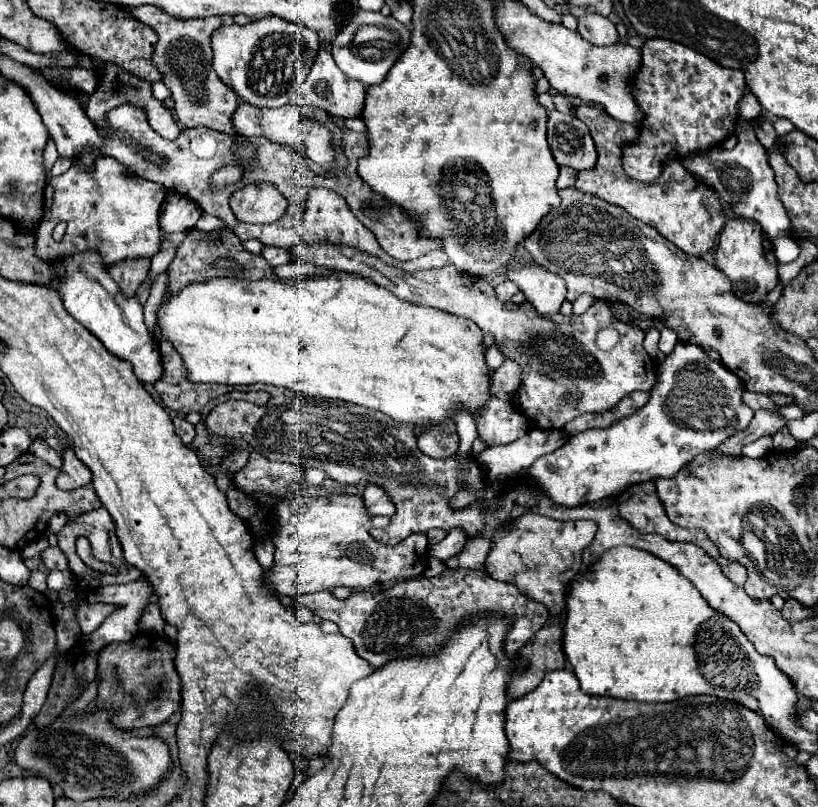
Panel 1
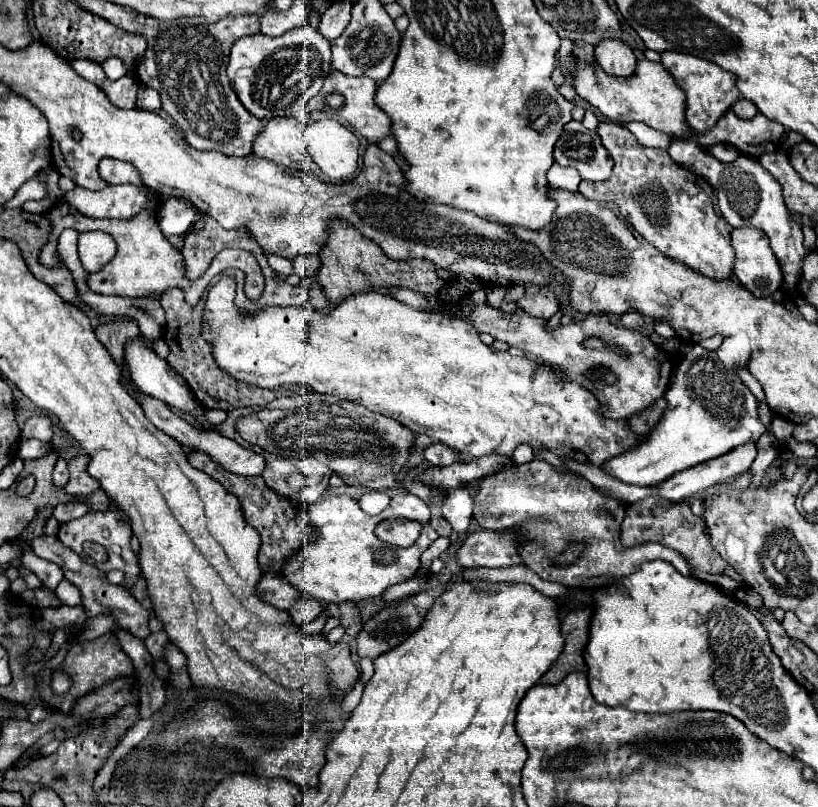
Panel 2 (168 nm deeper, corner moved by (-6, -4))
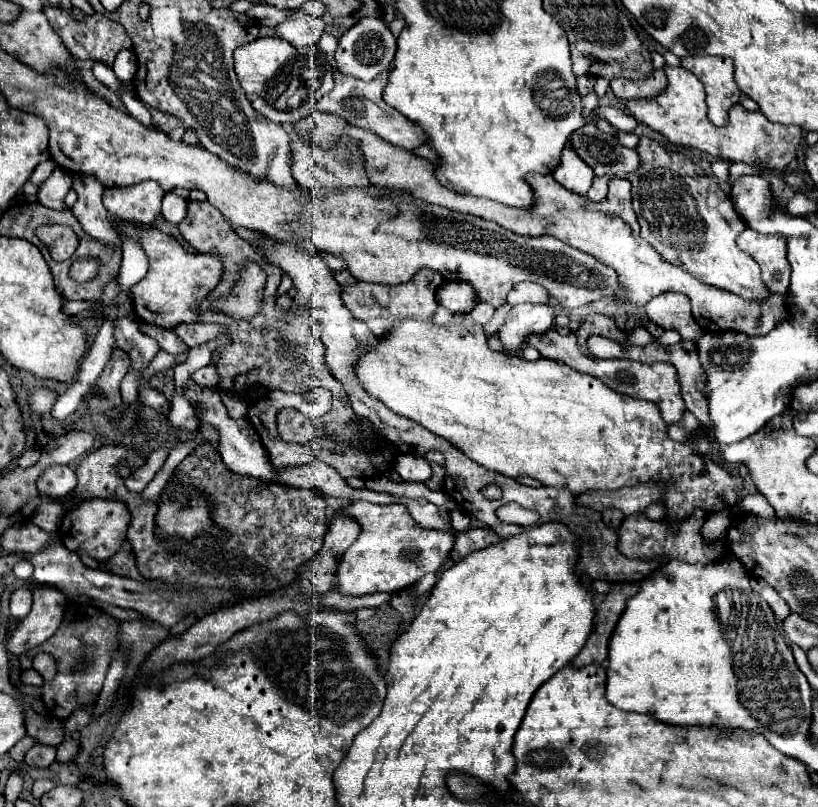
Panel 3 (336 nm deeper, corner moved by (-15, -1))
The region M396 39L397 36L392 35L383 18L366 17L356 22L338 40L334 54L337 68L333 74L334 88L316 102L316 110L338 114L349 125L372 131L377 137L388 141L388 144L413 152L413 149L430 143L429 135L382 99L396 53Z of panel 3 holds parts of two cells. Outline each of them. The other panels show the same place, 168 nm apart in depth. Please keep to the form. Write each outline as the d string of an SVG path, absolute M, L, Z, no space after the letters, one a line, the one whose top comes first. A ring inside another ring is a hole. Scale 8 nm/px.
M362 18L338 40L334 57L337 71L345 75L357 77L361 81L372 81L378 74L391 70L396 53L397 36L392 35L383 18Z
M334 70L334 88L316 102L316 110L323 113L338 114L339 117L348 121L349 125L372 131L377 137L388 141L388 144L413 152L413 149L429 144L430 137L424 133L420 126L412 123L407 117L403 117L396 109L384 102L382 93L388 77L389 74L384 71L374 77L372 81L361 81L357 77Z

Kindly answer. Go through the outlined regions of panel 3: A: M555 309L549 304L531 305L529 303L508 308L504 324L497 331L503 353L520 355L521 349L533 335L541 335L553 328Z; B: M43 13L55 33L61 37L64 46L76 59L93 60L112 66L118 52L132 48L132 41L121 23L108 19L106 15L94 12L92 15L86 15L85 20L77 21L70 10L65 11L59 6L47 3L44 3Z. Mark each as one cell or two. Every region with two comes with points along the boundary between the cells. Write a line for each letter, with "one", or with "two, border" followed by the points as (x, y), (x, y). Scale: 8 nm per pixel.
A: one
B: one

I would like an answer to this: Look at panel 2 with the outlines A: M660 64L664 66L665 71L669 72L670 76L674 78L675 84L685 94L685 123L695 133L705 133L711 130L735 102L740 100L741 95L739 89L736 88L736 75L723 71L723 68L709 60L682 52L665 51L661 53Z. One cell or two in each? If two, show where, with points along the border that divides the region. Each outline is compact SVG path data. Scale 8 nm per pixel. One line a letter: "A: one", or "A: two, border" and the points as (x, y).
A: one

